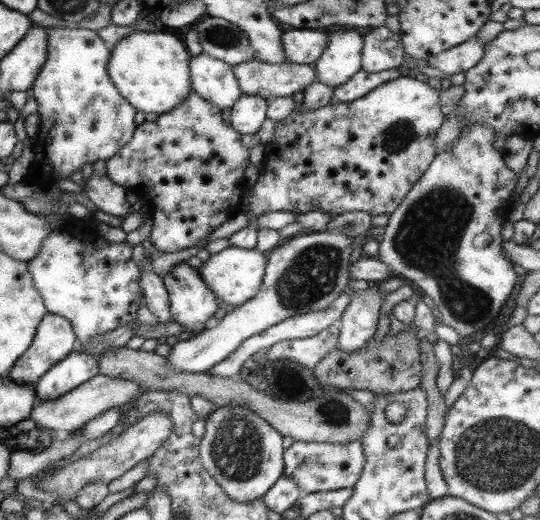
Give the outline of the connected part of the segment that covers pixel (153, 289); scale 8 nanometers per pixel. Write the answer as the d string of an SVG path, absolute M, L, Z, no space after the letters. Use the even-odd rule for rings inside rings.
M147 251L143 252L143 259L140 263L138 284L143 293L145 307L157 317L159 323L171 321L167 291L162 282L162 277L159 277L152 268L153 263L150 261Z

